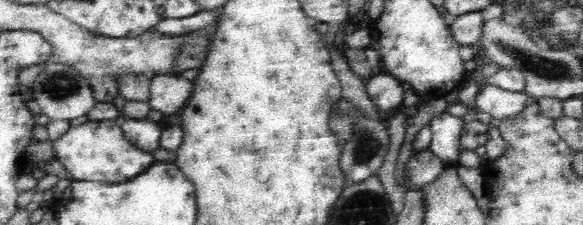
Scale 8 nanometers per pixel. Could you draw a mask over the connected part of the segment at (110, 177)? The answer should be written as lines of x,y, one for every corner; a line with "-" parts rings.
89,120
80,125
70,125
65,134
48,141
53,158
61,163
72,180
117,184
142,174
154,161
152,153
139,150
127,142
120,122
113,120

